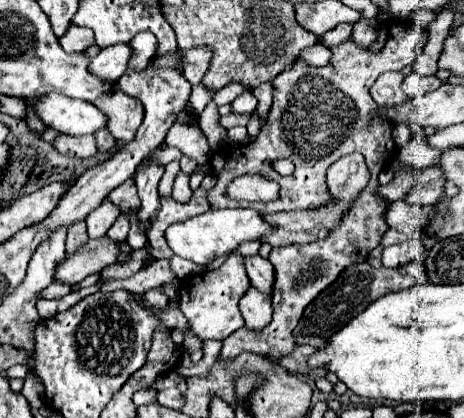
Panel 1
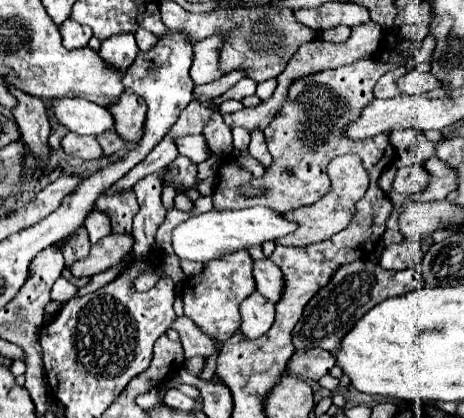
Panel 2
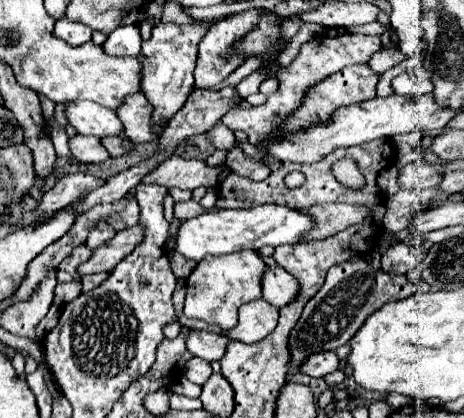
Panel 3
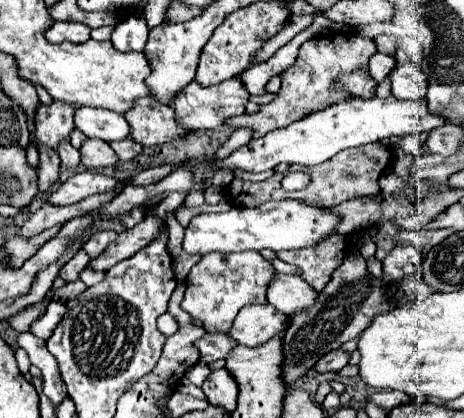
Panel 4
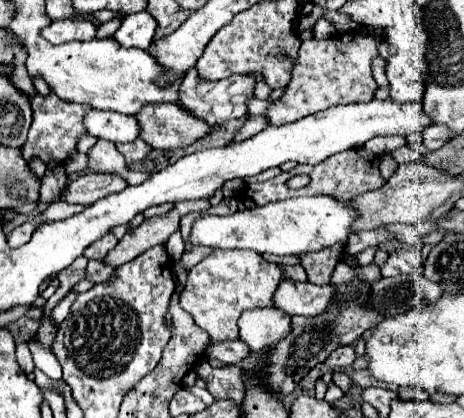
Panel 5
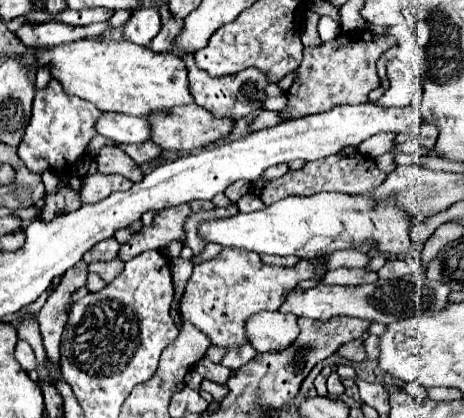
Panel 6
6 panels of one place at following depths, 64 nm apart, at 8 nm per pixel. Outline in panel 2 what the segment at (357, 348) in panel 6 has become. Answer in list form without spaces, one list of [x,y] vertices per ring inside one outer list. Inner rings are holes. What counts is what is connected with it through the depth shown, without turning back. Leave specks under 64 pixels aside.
[[[312,348],[304,352],[294,352],[294,356],[288,362],[288,370],[300,378],[306,380],[320,380],[328,370],[332,370],[336,364],[336,358],[322,350],[322,348]]]

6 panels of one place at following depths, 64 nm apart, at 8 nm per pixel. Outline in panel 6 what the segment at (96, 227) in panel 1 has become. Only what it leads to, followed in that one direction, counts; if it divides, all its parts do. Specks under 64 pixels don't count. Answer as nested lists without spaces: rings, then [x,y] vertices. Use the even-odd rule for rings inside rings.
[[[112,238],[112,240],[104,240],[104,242],[100,242],[100,244],[96,244],[96,248],[92,248],[90,252],[86,252],[84,256],[82,256],[82,260],[86,262],[86,264],[94,264],[94,262],[110,262],[110,260],[114,260],[116,258],[116,252],[120,250],[120,244]]]

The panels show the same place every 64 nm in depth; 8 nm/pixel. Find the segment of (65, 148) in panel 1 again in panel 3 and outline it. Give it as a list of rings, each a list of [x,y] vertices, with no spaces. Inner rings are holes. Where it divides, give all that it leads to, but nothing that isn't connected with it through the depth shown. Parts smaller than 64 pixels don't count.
[[[76,136],[70,140],[70,150],[74,154],[76,160],[84,162],[84,164],[100,164],[106,162],[110,158],[108,150],[102,146],[100,138],[92,138],[92,136]]]

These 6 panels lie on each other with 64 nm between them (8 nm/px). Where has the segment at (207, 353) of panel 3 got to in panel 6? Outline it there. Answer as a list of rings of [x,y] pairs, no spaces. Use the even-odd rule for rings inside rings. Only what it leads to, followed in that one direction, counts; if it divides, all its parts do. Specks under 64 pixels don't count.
[[[246,344],[246,346],[242,346],[242,348],[228,348],[228,354],[224,356],[222,364],[224,364],[226,368],[236,370],[236,368],[242,368],[244,364],[252,362],[256,356],[258,356],[258,352],[256,352],[250,344]]]

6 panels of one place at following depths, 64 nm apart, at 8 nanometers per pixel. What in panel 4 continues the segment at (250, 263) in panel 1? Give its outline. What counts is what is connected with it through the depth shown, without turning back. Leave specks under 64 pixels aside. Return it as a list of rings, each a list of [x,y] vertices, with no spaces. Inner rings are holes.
[[[276,274],[268,286],[268,302],[286,316],[308,310],[316,304],[318,296],[320,292],[310,288],[310,284],[300,280],[300,276]]]

